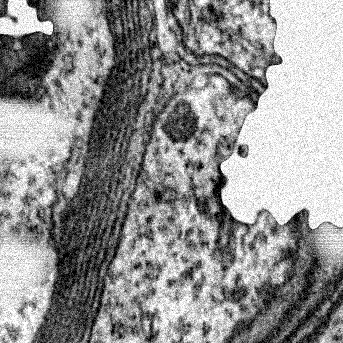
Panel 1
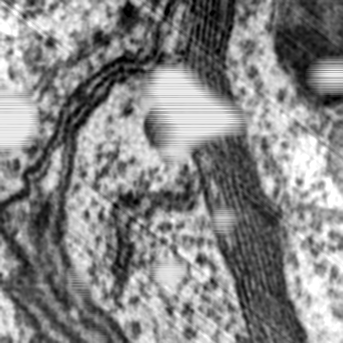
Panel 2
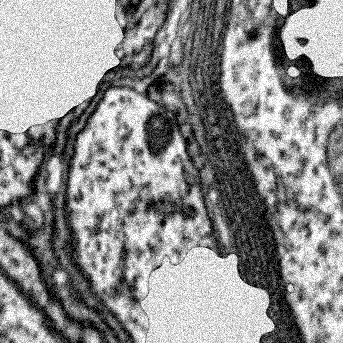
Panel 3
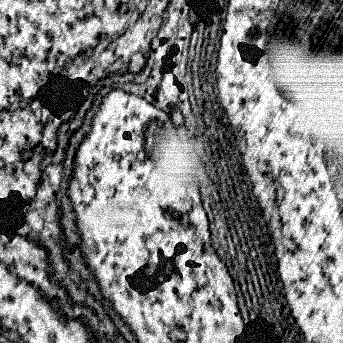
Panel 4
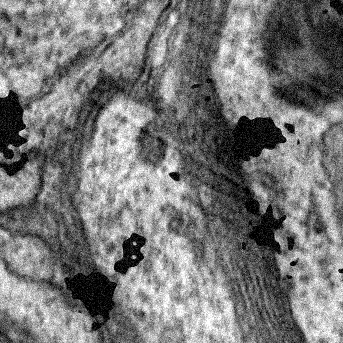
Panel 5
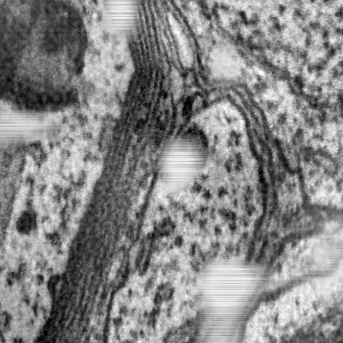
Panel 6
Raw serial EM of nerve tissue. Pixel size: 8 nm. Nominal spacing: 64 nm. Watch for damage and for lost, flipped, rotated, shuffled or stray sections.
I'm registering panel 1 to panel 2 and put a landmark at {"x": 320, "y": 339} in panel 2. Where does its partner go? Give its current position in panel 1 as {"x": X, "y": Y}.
{"x": 22, "y": 339}

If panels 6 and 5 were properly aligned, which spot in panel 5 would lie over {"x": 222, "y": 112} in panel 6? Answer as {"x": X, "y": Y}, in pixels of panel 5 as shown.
{"x": 120, "y": 112}

